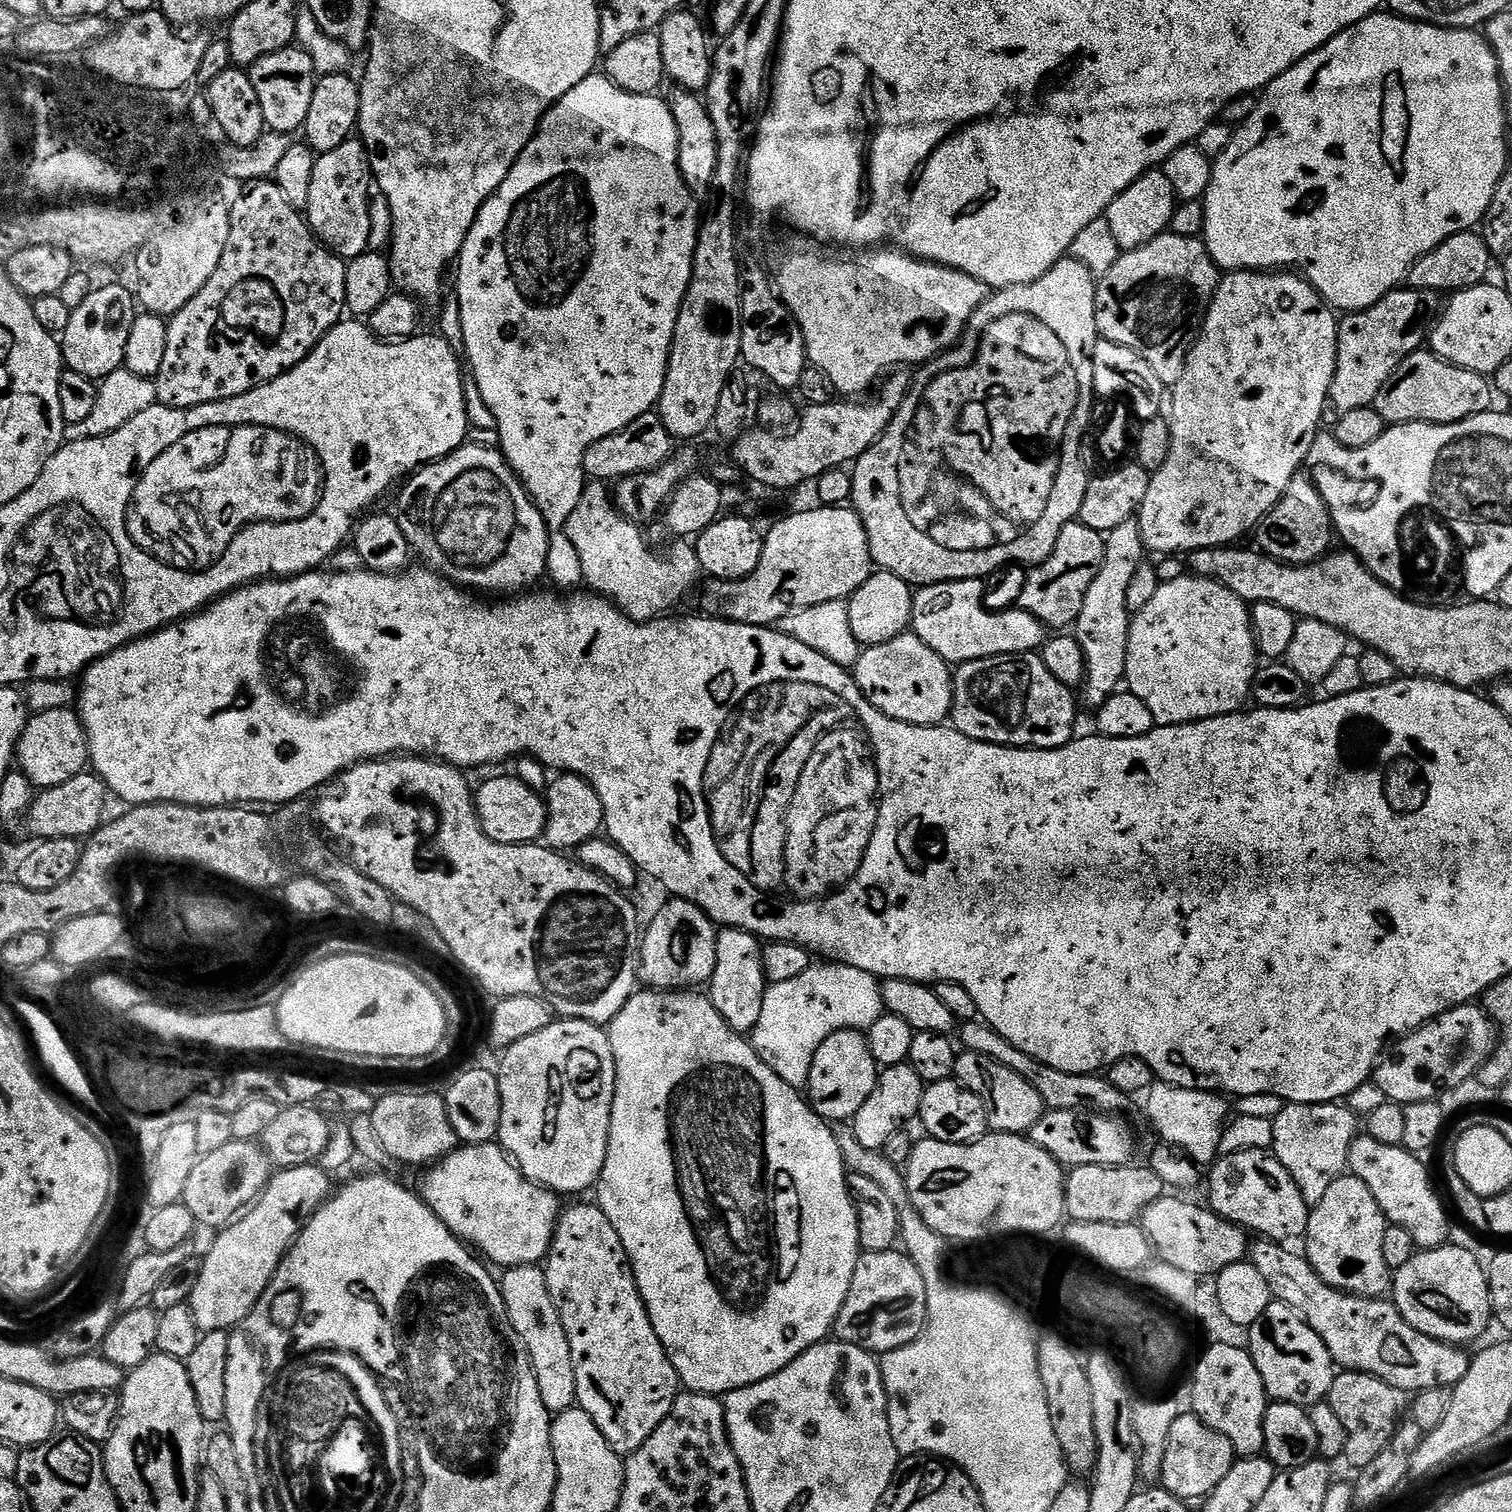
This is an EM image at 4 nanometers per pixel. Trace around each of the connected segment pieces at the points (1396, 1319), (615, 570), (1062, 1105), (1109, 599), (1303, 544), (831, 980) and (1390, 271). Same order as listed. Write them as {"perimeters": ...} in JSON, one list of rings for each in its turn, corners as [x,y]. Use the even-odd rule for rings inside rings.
{"perimeters":[[[[1253,1239],[1250,1244],[1250,1263],[1258,1270],[1258,1274],[1262,1274],[1262,1278],[1266,1278],[1266,1286],[1270,1286],[1273,1297],[1279,1303],[1290,1306],[1290,1310],[1297,1312],[1310,1326],[1310,1330],[1314,1330],[1322,1338],[1322,1342],[1326,1342],[1326,1350],[1330,1350],[1333,1361],[1341,1369],[1376,1376],[1382,1382],[1389,1384],[1391,1388],[1401,1393],[1408,1392],[1407,1394],[1415,1394],[1423,1388],[1452,1388],[1464,1377],[1470,1363],[1470,1356],[1469,1353],[1464,1353],[1467,1351],[1463,1347],[1443,1344],[1440,1340],[1414,1330],[1402,1318],[1395,1304],[1390,1300],[1352,1296],[1330,1287],[1309,1266],[1303,1255],[1295,1256],[1294,1253],[1287,1252],[1284,1248],[1287,1247],[1275,1240]]],[[[588,482],[563,531],[578,549],[584,584],[595,595],[611,600],[631,620],[643,622],[659,620],[671,613],[671,608],[695,586],[702,569],[692,546],[674,549],[665,560],[655,556],[640,528],[637,521],[629,520],[617,507],[607,483]]],[[[979,1019],[961,1023],[958,1028],[959,1032],[961,1040],[959,1043],[962,1045],[963,1051],[982,1054],[982,1058],[990,1058],[994,1062],[1014,1070],[1014,1074],[1026,1078],[1026,1082],[1030,1082],[1030,1086],[1034,1086],[1034,1090],[1038,1090],[1045,1109],[1116,1114],[1112,1112],[1120,1112],[1127,1104],[1130,1104],[1130,1098],[1126,1094],[1122,1094],[1122,1090],[1114,1090],[1114,1086],[1110,1086],[1110,1082],[1103,1075],[1070,1074],[1062,1070],[1054,1070],[1054,1066],[1046,1066],[1042,1062],[1030,1058],[1030,1054],[1018,1050],[1018,1046],[1006,1042],[1006,1038],[1002,1038],[1002,1034],[998,1034]]],[[[1133,518],[1122,522],[1122,526],[1114,526],[1104,537],[1104,557],[1102,570],[1098,570],[1098,578],[1090,582],[1090,590],[1086,590],[1086,602],[1082,602],[1082,614],[1074,625],[1076,641],[1082,646],[1082,654],[1086,654],[1086,674],[1082,685],[1084,700],[1092,710],[1098,709],[1112,697],[1113,692],[1121,687],[1126,670],[1126,642],[1128,641],[1128,628],[1132,624],[1132,616],[1126,606],[1126,589],[1134,579],[1134,570],[1145,563],[1146,549],[1142,542],[1142,530],[1139,519]]],[[[1298,474],[1286,486],[1286,494],[1260,519],[1254,529],[1259,551],[1283,564],[1312,564],[1329,551],[1334,541],[1332,516],[1311,475]]],[[[816,963],[790,982],[765,987],[762,1014],[750,1034],[750,1043],[762,1062],[797,1090],[807,1085],[810,1062],[830,1034],[843,1028],[866,1030],[886,1012],[877,977],[849,964]]],[[[1388,10],[1373,12],[1362,22],[1330,38],[1330,42],[1302,58],[1293,68],[1287,68],[1259,93],[1250,118],[1233,131],[1230,146],[1215,157],[1210,186],[1202,201],[1206,214],[1203,242],[1216,267],[1225,273],[1295,270],[1333,309],[1344,314],[1362,312],[1378,303],[1386,293],[1397,291],[1422,254],[1434,250],[1434,246],[1454,234],[1473,231],[1483,221],[1494,186],[1498,186],[1504,169],[1510,164],[1508,124],[1504,115],[1500,67],[1494,50],[1479,31],[1423,24],[1421,20],[1408,20]]]]}

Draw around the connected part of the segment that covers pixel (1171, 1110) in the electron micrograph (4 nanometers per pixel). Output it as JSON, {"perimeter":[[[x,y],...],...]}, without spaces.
{"perimeter":[[[1155,1081],[1144,1099],[1148,1118],[1163,1143],[1184,1151],[1199,1167],[1206,1168],[1216,1162],[1219,1142],[1230,1116],[1229,1101],[1221,1093],[1186,1090]]]}

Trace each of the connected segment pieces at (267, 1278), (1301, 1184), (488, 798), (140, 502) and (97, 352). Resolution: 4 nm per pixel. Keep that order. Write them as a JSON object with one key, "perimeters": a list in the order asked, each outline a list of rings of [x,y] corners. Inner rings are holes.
{"perimeters":[[[[315,1163],[303,1164],[297,1168],[281,1168],[268,1181],[264,1192],[235,1222],[227,1225],[212,1244],[212,1249],[204,1256],[204,1265],[199,1265],[191,1296],[186,1303],[192,1310],[194,1322],[205,1332],[228,1332],[248,1317],[250,1310],[262,1298],[266,1286],[272,1280],[276,1267],[292,1246],[292,1241],[300,1235],[302,1225],[309,1220],[324,1201],[329,1199],[329,1173]]],[[[1333,1102],[1331,1104],[1289,1104],[1285,1103],[1276,1115],[1273,1124],[1273,1144],[1271,1153],[1282,1166],[1286,1166],[1286,1174],[1294,1178],[1294,1186],[1302,1190],[1302,1198],[1306,1198],[1309,1206],[1315,1206],[1322,1202],[1326,1190],[1330,1190],[1331,1184],[1340,1176],[1345,1175],[1348,1167],[1348,1155],[1350,1146],[1358,1135],[1358,1118],[1343,1103]]],[[[514,774],[496,776],[474,792],[476,821],[480,829],[499,844],[534,844],[544,835],[548,810],[541,793],[526,786]]],[[[214,426],[213,428],[194,430],[190,434],[186,434],[186,438],[174,442],[174,446],[170,446],[170,450],[158,454],[158,458],[154,458],[154,462],[150,462],[150,466],[144,469],[133,492],[124,499],[122,538],[130,538],[132,549],[142,550],[142,554],[150,554],[160,564],[168,564],[177,570],[207,570],[211,564],[217,564],[223,558],[226,554],[226,546],[230,546],[230,542],[234,542],[237,534],[249,524],[258,524],[262,520],[277,524],[278,522],[306,518],[318,506],[323,487],[324,466],[320,462],[320,457],[309,444],[305,444],[303,440],[288,432],[262,426],[238,426],[237,428]]],[[[104,284],[93,287],[90,298],[72,310],[70,326],[66,326],[62,337],[62,351],[67,371],[77,372],[94,381],[101,381],[104,377],[114,374],[114,370],[124,367],[126,342],[130,338],[130,326],[134,326],[138,315],[138,300],[131,287],[123,288],[120,284]]]]}

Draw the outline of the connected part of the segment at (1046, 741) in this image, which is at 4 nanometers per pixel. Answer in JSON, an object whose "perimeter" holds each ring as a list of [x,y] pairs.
{"perimeter":[[[1022,652],[1011,656],[987,656],[981,660],[968,660],[955,669],[952,677],[952,711],[950,713],[951,727],[958,729],[966,738],[974,738],[978,742],[987,744],[1006,744],[1009,748],[1061,748],[1064,744],[1069,744],[1074,739],[1072,732],[1076,728],[1076,700],[1073,689],[1062,686],[1050,670],[1046,670],[1046,662],[1043,655],[1036,652]]]}

